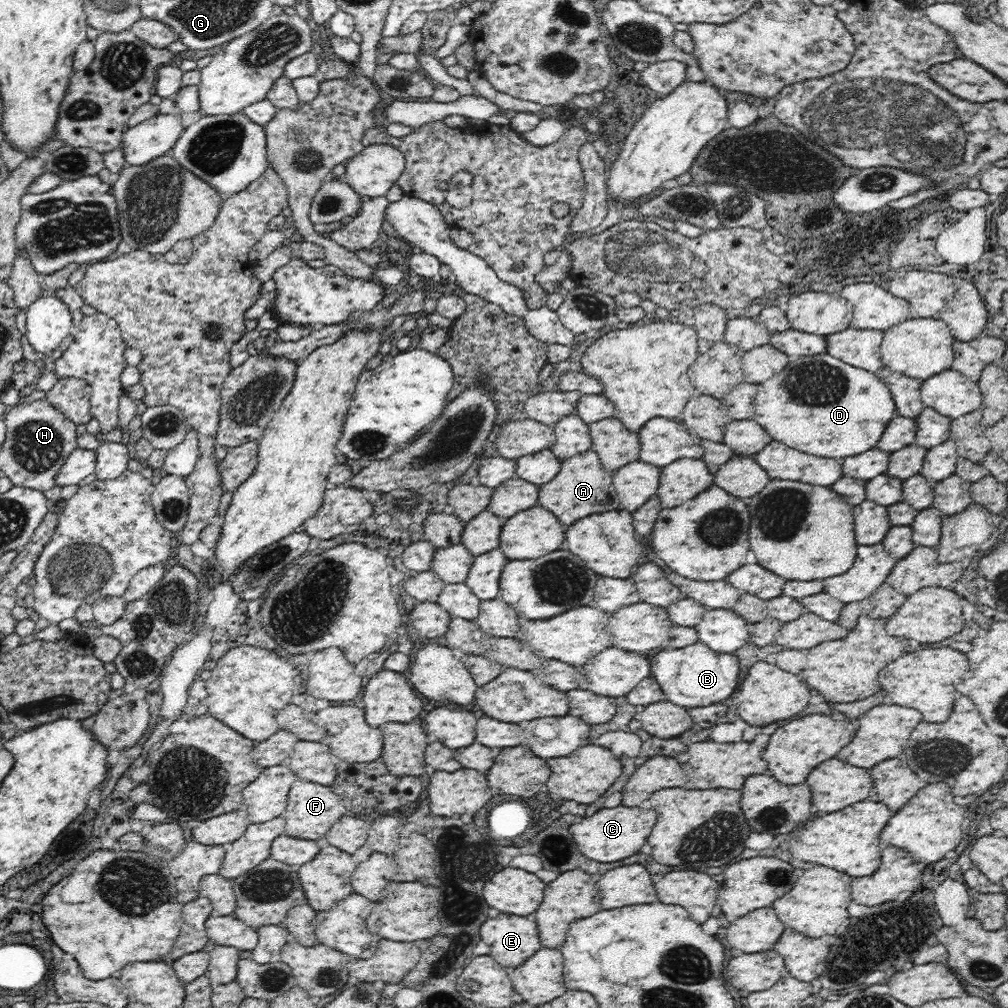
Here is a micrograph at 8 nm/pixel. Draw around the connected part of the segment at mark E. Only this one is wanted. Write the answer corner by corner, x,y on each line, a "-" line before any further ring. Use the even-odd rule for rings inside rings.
500,913
496,918
486,919
480,934
482,941
491,948
489,955
508,970
518,968
543,947
536,921
532,917

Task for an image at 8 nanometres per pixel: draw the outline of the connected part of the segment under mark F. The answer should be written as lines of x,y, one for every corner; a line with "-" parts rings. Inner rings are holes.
297,780
289,790
287,807
284,812
287,836
303,840
323,842
330,827
348,814
343,800
329,786
310,781

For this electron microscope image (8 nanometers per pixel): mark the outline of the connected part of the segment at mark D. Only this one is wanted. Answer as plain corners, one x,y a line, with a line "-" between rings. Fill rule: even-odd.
827,352
791,358
782,372
757,385
753,398
753,419
774,440
833,459
872,450
896,415
892,393
877,373
855,368

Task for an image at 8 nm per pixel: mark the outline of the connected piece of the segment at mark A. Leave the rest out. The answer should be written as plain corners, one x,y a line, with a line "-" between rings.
590,450
571,456
565,461
561,461
560,472
558,472
550,482
539,487
538,505
545,509
548,508
550,512
554,512
562,524
574,524
574,522
580,520
582,516
590,516
590,514
598,514
598,512
616,510
616,508
618,508
618,496
614,494
610,472
606,472
599,456
594,451

